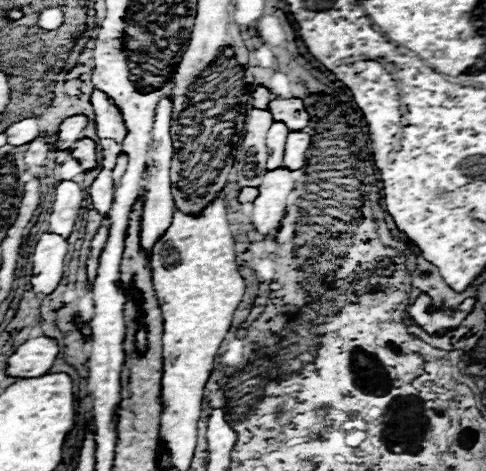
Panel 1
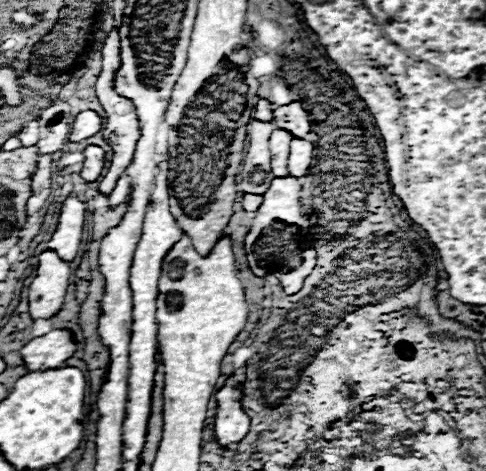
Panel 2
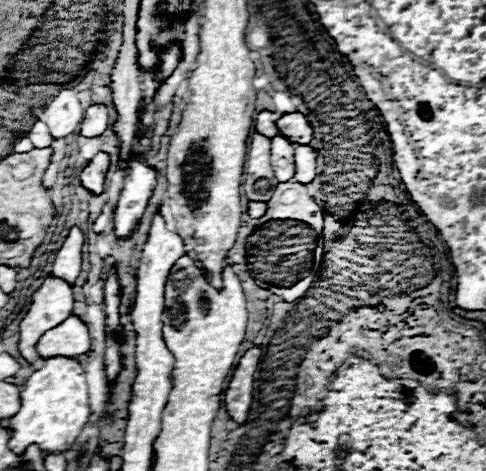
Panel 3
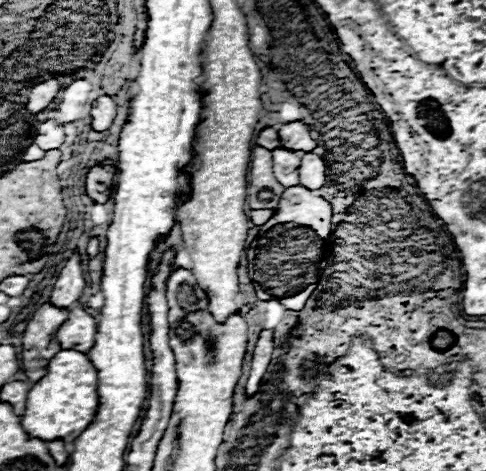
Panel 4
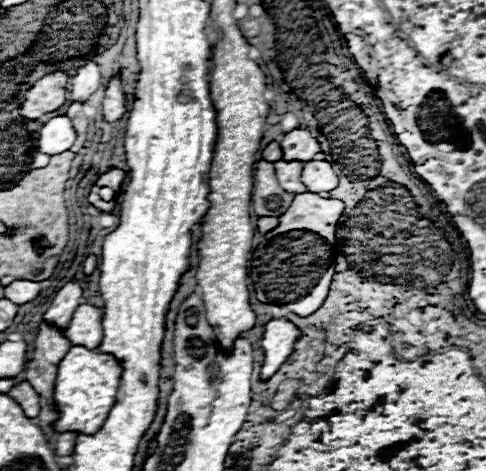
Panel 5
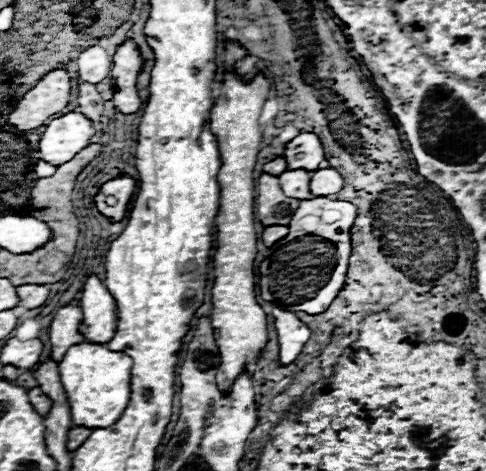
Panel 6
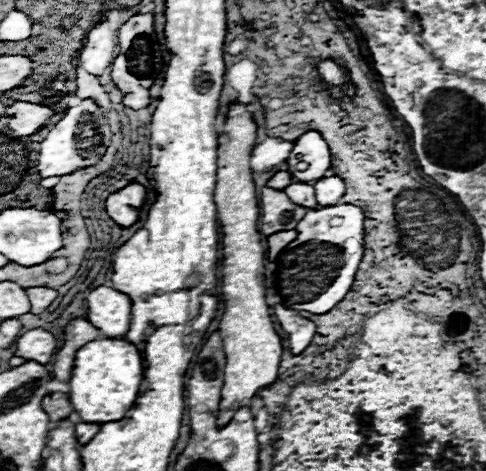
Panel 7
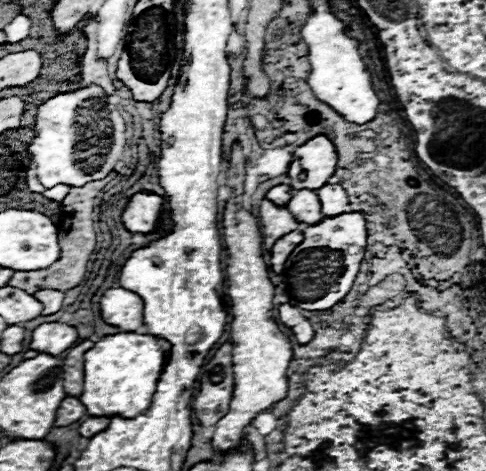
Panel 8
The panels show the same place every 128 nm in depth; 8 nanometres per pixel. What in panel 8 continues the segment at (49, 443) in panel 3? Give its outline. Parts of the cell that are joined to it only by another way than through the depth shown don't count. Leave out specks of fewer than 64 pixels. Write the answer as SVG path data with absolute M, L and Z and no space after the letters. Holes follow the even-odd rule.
M120 332L104 336L94 344L94 348L90 348L90 352L84 354L84 396L80 396L80 402L88 408L90 416L124 416L124 418L138 416L150 406L168 354L170 354L168 340L150 334Z

